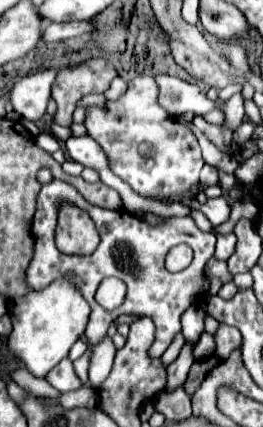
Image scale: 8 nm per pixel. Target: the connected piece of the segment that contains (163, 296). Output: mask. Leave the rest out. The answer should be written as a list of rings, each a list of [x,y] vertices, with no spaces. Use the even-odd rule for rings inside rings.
[[[52,180],[50,184],[42,186],[36,202],[38,204],[36,204],[36,214],[34,214],[34,222],[32,222],[32,236],[34,236],[36,244],[34,244],[32,262],[28,264],[28,270],[26,270],[26,286],[30,290],[44,290],[44,286],[48,286],[50,282],[64,276],[74,282],[74,286],[80,290],[84,300],[90,304],[92,314],[90,314],[90,320],[88,320],[86,332],[84,332],[84,336],[88,338],[88,350],[74,362],[74,370],[82,378],[82,382],[84,384],[88,382],[88,366],[90,366],[90,356],[92,356],[94,346],[104,340],[106,330],[112,324],[112,320],[116,320],[122,314],[152,318],[152,322],[156,326],[156,338],[154,338],[154,344],[150,346],[148,354],[150,354],[150,358],[160,358],[164,354],[164,350],[172,344],[172,338],[176,338],[176,334],[182,330],[182,326],[180,326],[182,314],[190,306],[198,306],[200,300],[204,298],[204,284],[206,284],[204,266],[212,258],[212,252],[214,252],[212,232],[202,232],[190,216],[166,218],[164,222],[152,226],[126,210],[104,210],[98,206],[92,206],[70,184],[66,184],[62,180]],[[60,198],[68,198],[68,202],[74,202],[74,206],[86,208],[86,212],[94,220],[98,234],[100,234],[100,244],[94,254],[70,256],[70,254],[62,254],[56,248],[54,230],[56,230],[56,210],[60,206]],[[178,244],[188,244],[194,250],[194,260],[186,270],[172,274],[166,270],[164,258],[170,252],[170,248],[178,246]],[[108,276],[116,276],[116,278],[124,280],[124,284],[128,288],[124,304],[112,312],[106,312],[94,300],[98,284]]]

